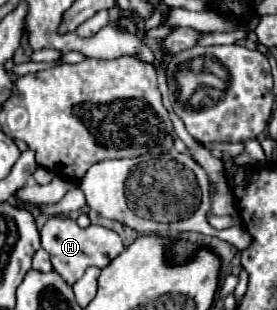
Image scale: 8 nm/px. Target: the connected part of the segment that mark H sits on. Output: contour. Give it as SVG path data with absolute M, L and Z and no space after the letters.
M54 215L46 221L46 225L40 229L40 237L42 237L42 249L46 249L50 253L52 259L52 267L54 271L68 283L74 285L76 279L80 279L84 275L84 271L88 267L106 267L114 257L118 257L124 249L122 237L106 227L100 225L90 225L86 229L78 227L78 223L74 219L62 217L62 215Z

